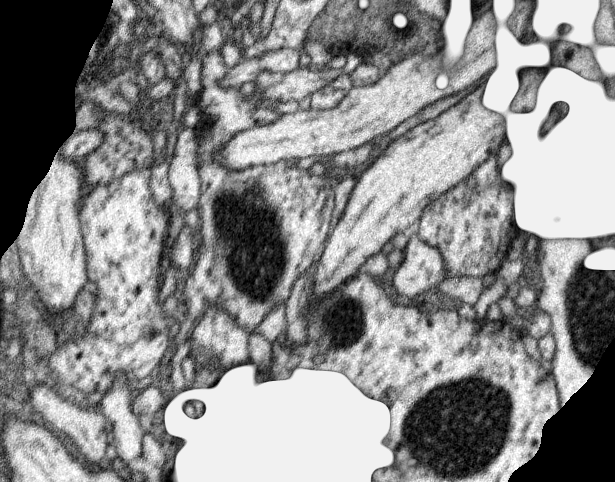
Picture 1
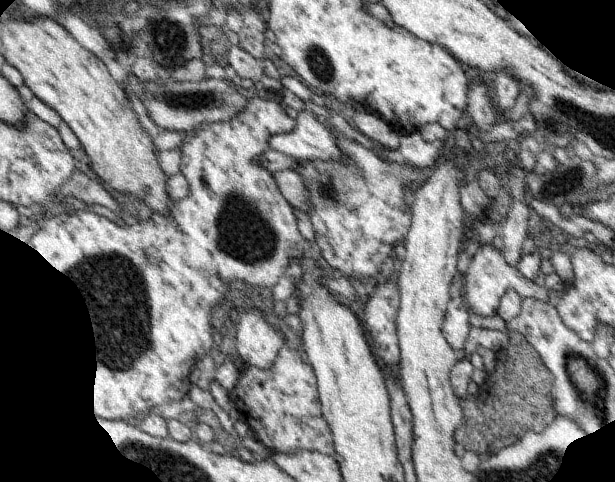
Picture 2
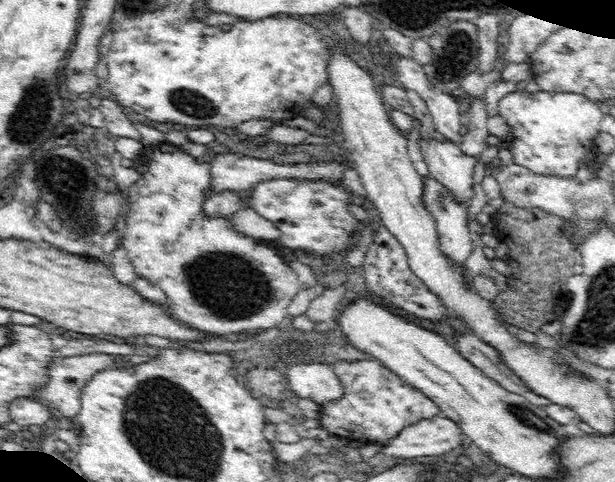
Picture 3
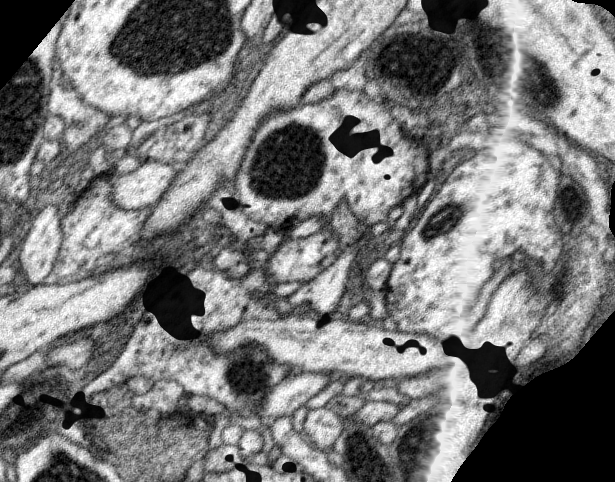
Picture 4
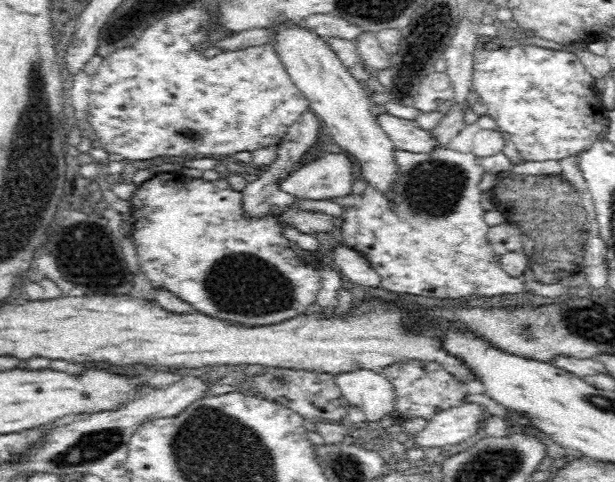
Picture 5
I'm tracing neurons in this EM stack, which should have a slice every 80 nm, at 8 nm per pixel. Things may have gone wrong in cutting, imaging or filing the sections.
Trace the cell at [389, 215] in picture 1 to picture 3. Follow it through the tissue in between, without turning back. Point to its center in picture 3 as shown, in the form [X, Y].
[518, 433]

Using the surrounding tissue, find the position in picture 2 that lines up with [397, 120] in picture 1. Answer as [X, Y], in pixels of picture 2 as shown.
[403, 374]

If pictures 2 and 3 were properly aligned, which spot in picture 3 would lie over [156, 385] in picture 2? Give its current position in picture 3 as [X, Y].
[243, 463]

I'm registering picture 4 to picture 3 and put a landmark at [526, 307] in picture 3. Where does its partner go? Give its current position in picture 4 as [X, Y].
[115, 410]

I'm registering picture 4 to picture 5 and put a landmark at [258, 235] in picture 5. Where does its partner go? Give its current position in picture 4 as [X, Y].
[316, 214]

